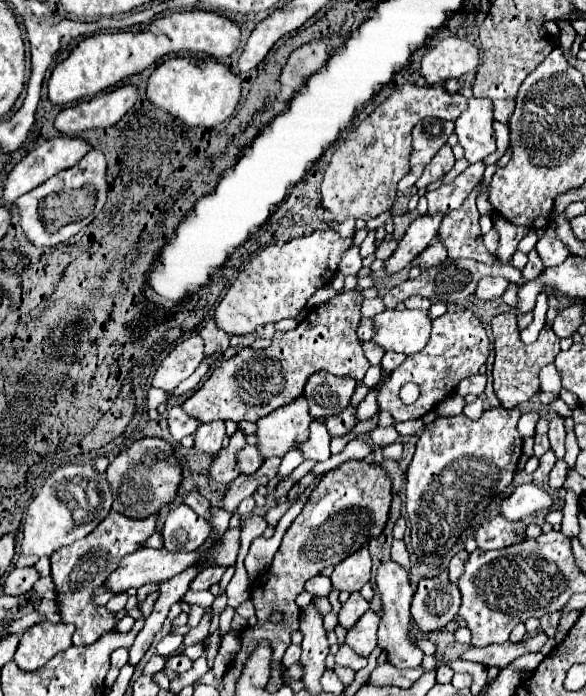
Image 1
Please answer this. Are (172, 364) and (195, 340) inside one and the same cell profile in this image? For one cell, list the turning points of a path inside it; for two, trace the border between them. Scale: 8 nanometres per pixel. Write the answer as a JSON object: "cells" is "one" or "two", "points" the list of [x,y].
{"cells":"one","points":[[182,352]]}

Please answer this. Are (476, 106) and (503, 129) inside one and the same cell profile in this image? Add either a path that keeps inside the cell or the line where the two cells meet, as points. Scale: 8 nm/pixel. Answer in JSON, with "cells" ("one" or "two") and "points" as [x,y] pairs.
{"cells":"two","points":[[482,161],[484,158],[491,155],[497,149],[496,136],[493,130],[493,121],[495,119]]}

